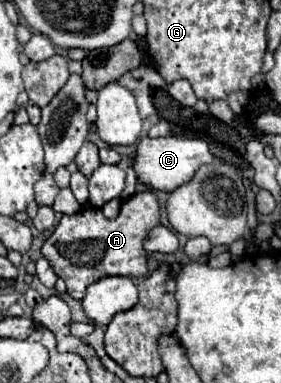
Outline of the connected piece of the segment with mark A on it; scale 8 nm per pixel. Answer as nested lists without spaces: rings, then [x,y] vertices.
[[[141,191],[123,201],[115,219],[107,219],[97,207],[81,209],[75,215],[63,215],[55,231],[45,241],[41,253],[51,261],[57,277],[67,283],[67,293],[73,299],[83,299],[89,283],[95,283],[107,275],[145,277],[147,251],[143,249],[143,241],[147,233],[157,225],[159,199],[153,191]]]

